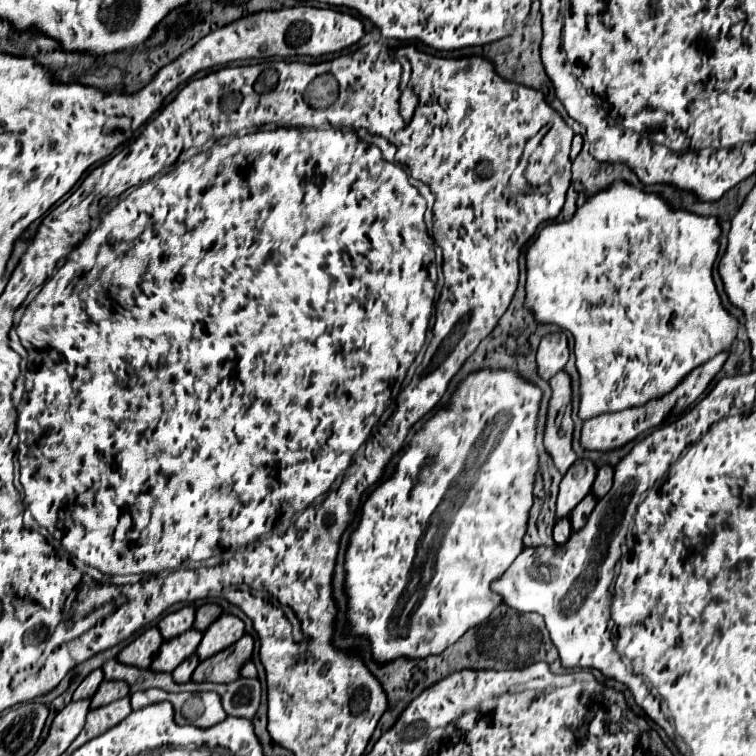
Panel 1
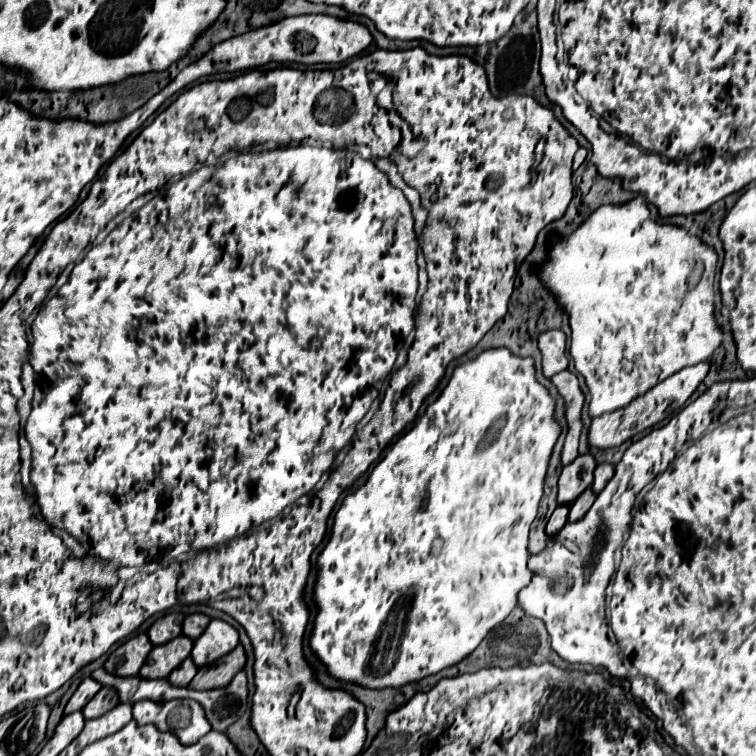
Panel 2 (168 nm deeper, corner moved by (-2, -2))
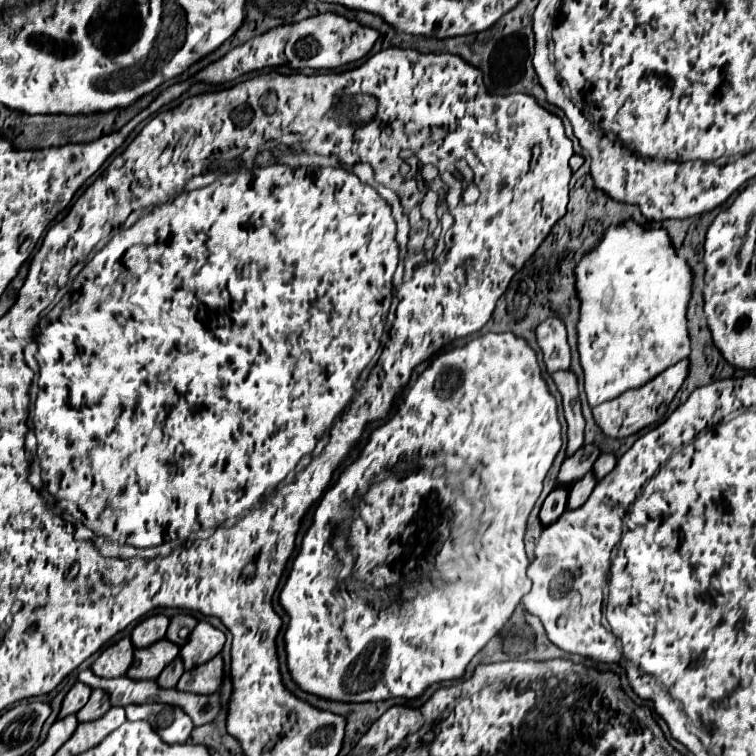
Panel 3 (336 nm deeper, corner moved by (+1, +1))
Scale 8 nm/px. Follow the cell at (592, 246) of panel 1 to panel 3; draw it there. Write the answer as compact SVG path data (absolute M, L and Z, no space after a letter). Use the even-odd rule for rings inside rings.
M633 219L611 225L605 229L599 245L581 257L573 273L577 299L581 301L577 345L591 407L615 399L627 389L645 385L667 367L689 357L691 337L687 329L687 309L693 295L693 269L677 255L667 229L645 229Z

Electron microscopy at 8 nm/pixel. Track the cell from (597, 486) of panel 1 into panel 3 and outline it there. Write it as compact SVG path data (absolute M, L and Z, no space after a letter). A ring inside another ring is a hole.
M609 453L599 455L599 459L597 459L595 465L593 465L593 475L595 475L595 479L601 481L605 475L609 475L609 473L615 469L615 465L617 465L615 455L609 455Z

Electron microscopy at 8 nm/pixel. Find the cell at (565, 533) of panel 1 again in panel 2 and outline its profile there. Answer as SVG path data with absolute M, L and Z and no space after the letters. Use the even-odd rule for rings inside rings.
M562 504L562 506L556 508L556 512L552 512L552 516L550 516L548 524L546 524L548 536L554 536L566 522L568 522L568 506Z

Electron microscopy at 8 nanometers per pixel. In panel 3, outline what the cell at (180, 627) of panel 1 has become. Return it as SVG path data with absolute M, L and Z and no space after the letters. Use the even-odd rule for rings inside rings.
M151 615L143 619L131 633L131 641L135 647L149 647L155 641L163 639L169 627L169 619L165 615Z

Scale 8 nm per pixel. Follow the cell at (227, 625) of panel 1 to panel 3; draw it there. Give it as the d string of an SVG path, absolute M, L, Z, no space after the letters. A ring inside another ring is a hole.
M201 621L187 637L187 643L181 647L179 655L185 661L185 669L193 669L219 655L223 645L225 645L225 633L215 629L207 621Z

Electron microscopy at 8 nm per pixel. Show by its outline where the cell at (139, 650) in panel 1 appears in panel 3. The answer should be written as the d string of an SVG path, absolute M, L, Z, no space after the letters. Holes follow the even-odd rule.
M123 637L121 641L109 645L101 655L99 659L93 663L93 673L97 673L99 677L123 677L127 673L127 669L131 667L131 661L133 661L133 653L135 653L135 647L131 643L129 637Z

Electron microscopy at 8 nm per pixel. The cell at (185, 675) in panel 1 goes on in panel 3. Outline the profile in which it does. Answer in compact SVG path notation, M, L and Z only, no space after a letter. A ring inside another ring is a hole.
M177 657L175 661L171 661L171 663L161 671L157 683L159 683L163 689L173 689L173 687L177 685L177 681L181 679L183 671L185 671L185 669L183 669L183 661L181 661L181 657Z

